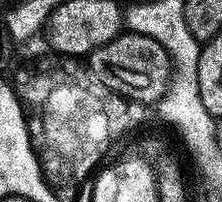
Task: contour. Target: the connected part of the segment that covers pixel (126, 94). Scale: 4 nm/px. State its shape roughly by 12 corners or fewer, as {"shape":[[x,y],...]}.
{"shape":[[123,31],[88,54],[118,98],[149,107],[173,63],[159,42]]}

